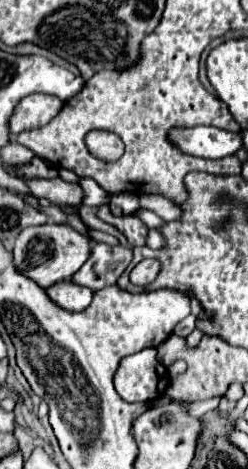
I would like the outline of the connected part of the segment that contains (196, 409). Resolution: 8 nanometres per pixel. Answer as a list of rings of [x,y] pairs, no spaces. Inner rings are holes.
[[[211,399],[211,401],[199,401],[199,403],[183,403],[183,405],[187,405],[187,407],[185,407],[185,411],[187,411],[191,417],[201,417],[201,415],[205,415],[207,411],[217,409],[219,399]]]

